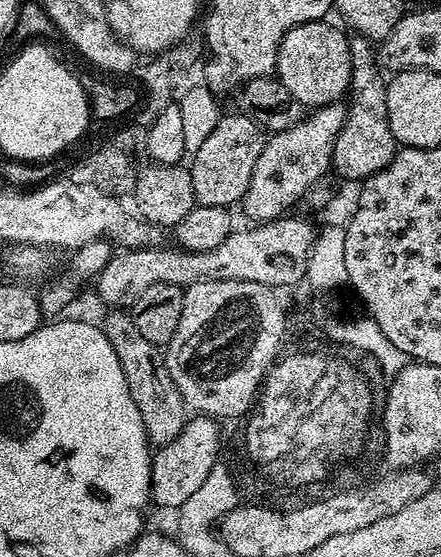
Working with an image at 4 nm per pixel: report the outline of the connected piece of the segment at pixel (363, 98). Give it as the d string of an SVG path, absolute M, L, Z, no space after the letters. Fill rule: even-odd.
M357 34L349 39L348 45L350 46L350 66L352 67L350 95L346 100L348 116L334 142L332 168L334 172L345 176L348 180L363 182L378 170L385 168L396 157L398 145L394 134L390 134L390 122L386 114L388 85L386 76L383 76L385 73L378 63L377 49L374 47L373 41Z

